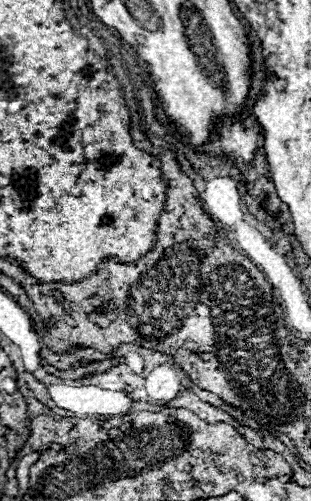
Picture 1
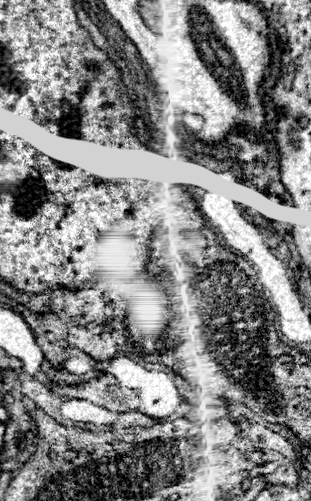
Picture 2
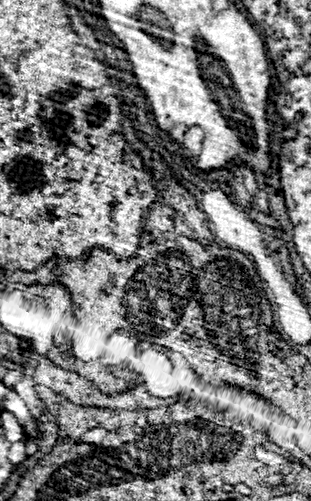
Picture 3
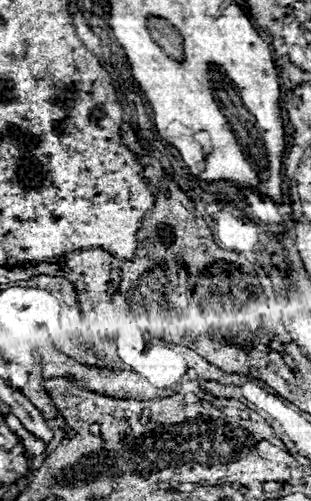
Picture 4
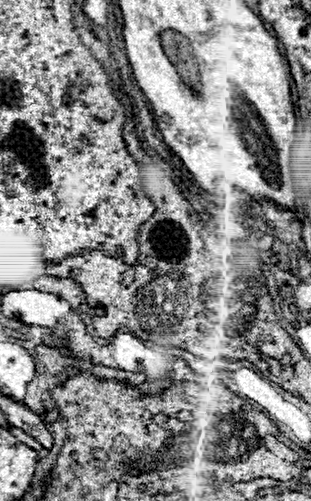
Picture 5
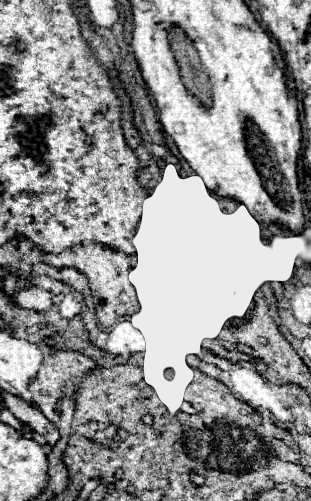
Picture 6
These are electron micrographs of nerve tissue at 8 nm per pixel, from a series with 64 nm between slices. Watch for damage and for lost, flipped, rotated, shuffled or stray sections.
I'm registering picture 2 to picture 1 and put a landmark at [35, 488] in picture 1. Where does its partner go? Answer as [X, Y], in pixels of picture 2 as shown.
[33, 500]

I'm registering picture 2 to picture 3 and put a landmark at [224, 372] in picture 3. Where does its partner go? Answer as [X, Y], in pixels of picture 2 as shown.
[225, 376]

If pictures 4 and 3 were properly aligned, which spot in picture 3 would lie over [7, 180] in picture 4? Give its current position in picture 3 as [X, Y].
[6, 177]

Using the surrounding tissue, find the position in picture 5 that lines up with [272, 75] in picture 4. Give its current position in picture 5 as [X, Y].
[276, 68]

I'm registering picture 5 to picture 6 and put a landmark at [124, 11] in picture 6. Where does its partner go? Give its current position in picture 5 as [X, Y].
[123, 17]

